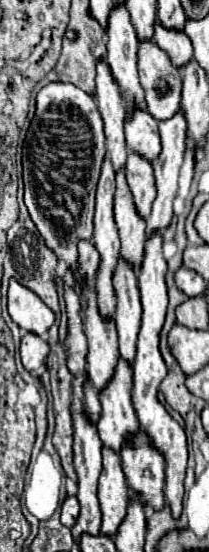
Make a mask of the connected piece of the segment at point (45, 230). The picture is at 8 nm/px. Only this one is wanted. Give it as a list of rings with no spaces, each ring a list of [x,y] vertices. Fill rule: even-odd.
[[[50,82],[46,84],[36,96],[36,114],[30,124],[30,132],[24,140],[24,202],[34,220],[36,228],[40,230],[44,242],[54,250],[58,260],[66,262],[76,272],[76,244],[80,238],[92,238],[92,214],[94,214],[94,194],[96,182],[100,178],[100,166],[106,154],[104,146],[104,130],[102,118],[98,114],[94,96],[86,94],[82,88],[70,82]]]

